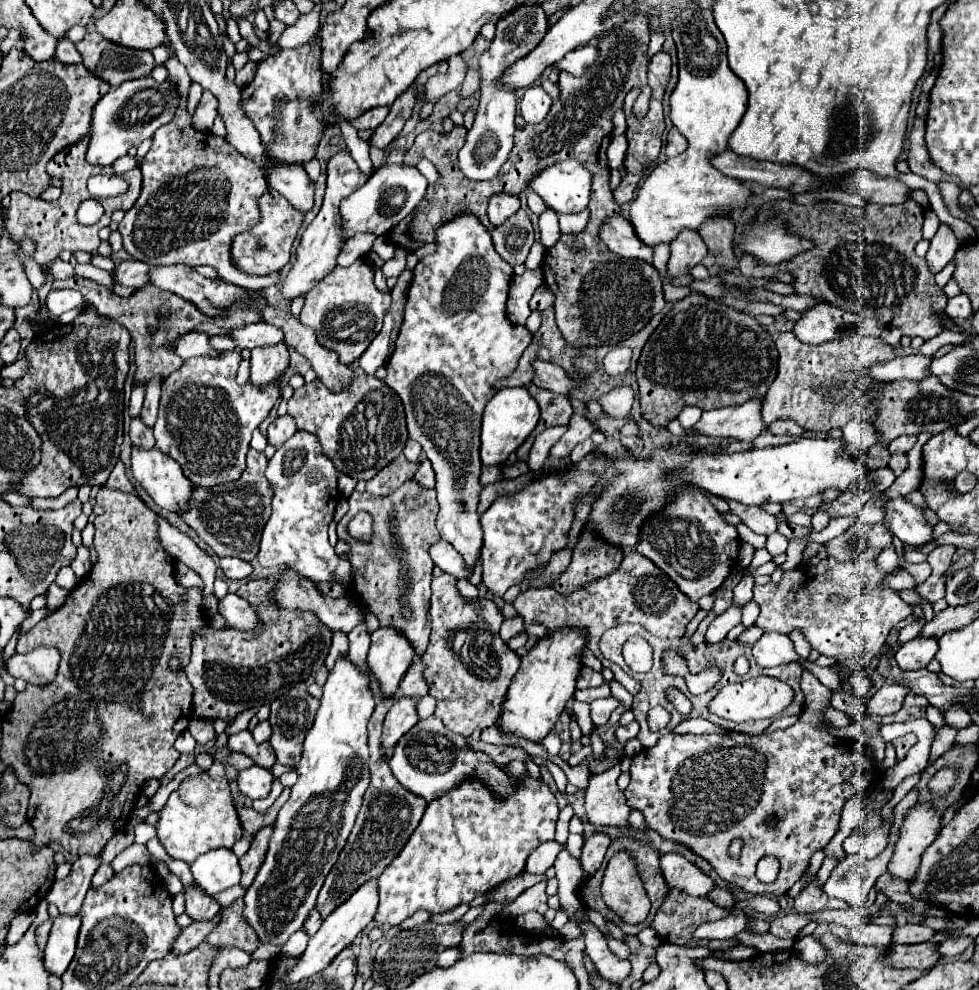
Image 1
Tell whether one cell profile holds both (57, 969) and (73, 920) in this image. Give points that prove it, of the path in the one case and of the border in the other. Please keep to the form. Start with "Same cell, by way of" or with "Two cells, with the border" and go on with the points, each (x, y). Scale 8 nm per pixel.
Same cell, by way of (58, 945)

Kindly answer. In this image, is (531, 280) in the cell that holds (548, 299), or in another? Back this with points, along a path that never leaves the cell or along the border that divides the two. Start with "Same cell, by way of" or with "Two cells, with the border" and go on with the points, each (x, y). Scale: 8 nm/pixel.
Two cells, with the border (531, 312), (529, 302), (532, 296), (534, 295), (535, 291), (544, 284)

